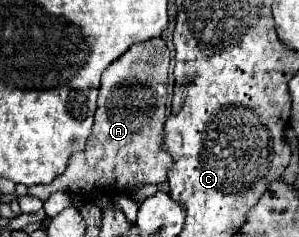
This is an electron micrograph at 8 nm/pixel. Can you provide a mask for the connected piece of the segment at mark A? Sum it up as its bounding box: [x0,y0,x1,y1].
[28,39,172,201]

